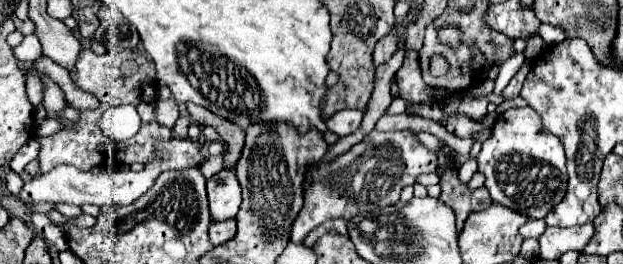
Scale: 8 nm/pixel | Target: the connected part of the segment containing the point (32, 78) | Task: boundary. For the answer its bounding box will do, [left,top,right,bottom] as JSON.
[25,72,45,106]

